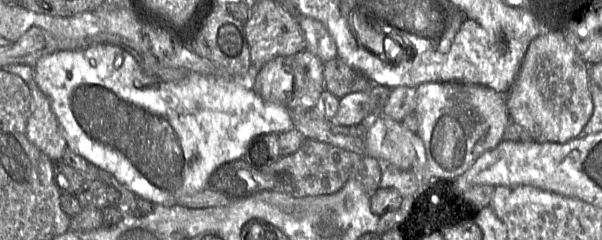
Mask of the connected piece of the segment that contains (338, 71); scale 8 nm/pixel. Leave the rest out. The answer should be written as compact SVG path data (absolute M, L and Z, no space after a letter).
M339 57L324 63L324 85L337 98L368 90L372 82L362 73L347 65Z

